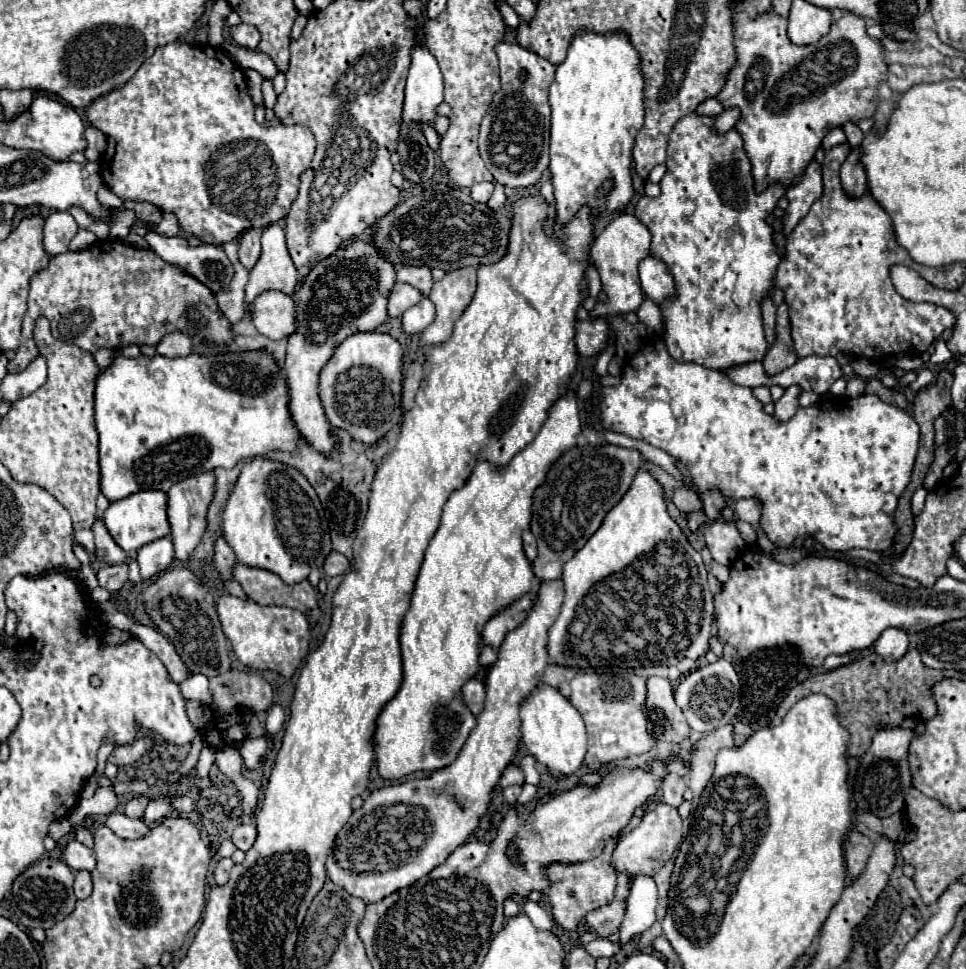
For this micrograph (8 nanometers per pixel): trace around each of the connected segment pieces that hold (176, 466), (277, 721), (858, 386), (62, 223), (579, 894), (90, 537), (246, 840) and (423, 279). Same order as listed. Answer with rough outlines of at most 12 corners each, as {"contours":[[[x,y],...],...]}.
{"contours":[[[266,349],[118,355],[112,503],[304,441]],[[278,705],[267,710],[265,729],[268,733],[283,730],[286,715]],[[862,377],[848,379],[848,393],[850,397],[858,397],[864,393]],[[68,211],[50,213],[44,249],[66,253],[78,223]],[[614,841],[580,863],[550,863],[556,923],[576,931],[614,901]],[[90,529],[72,531],[76,545],[88,553],[94,549],[94,533]],[[242,823],[232,831],[232,843],[248,851],[256,841],[256,825]],[[398,267],[398,281],[416,285],[424,295],[432,289],[432,269]]]}

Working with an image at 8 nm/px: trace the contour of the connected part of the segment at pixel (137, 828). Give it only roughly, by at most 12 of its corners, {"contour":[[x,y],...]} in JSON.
{"contour":[[124,813],[108,815],[106,825],[124,839],[140,839],[150,831],[144,819]]}

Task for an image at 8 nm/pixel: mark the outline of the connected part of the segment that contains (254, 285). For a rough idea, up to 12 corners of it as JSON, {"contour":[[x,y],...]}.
{"contour":[[282,223],[262,233],[250,271],[246,305],[260,293],[294,293],[298,269]]}

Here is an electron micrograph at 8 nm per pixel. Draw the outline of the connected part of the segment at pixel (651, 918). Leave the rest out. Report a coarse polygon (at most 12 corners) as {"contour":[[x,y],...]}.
{"contour":[[638,875],[626,899],[622,943],[656,921],[658,889]]}

